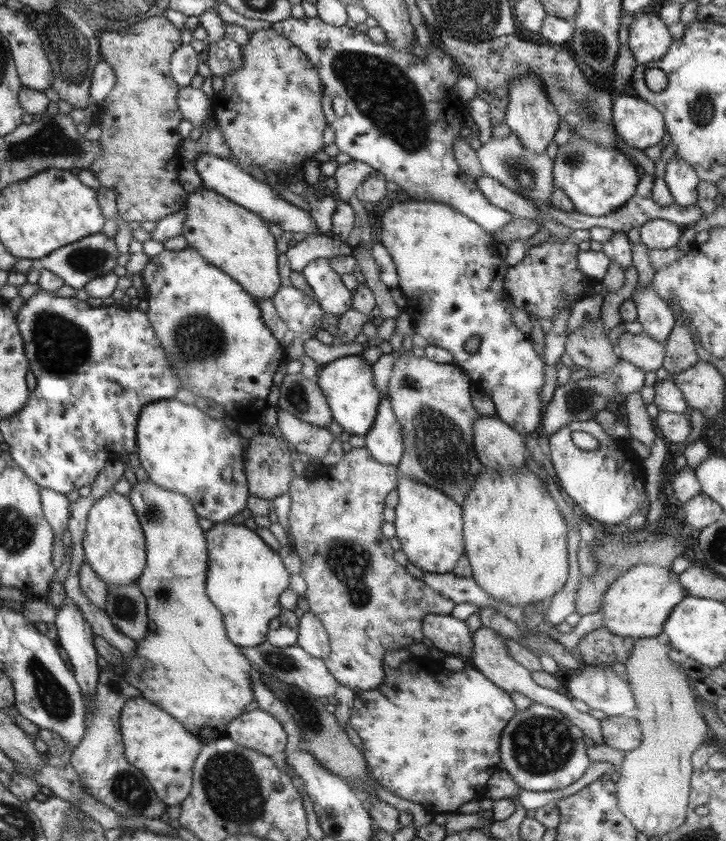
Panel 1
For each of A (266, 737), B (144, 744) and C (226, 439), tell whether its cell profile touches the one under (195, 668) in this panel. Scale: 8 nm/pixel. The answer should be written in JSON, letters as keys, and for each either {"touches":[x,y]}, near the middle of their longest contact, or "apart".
{"A":{"touches":[228,723]},"B":{"touches":[172,717]},"C":{"touches":[176,492]}}

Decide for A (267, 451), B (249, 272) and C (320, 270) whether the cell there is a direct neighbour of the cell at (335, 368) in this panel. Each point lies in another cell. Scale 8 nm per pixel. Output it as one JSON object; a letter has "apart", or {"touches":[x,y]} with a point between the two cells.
{"A":"apart","B":"apart","C":"apart"}

